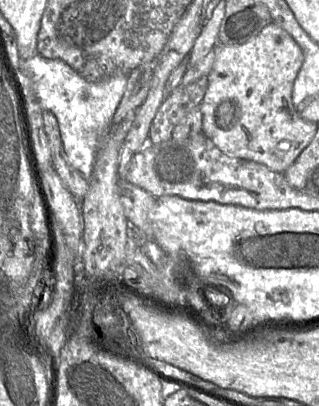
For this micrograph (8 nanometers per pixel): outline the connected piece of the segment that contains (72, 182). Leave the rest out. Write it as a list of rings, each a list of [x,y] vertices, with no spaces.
[[[43,111],[43,126],[49,140],[54,170],[74,198],[81,201],[89,191],[89,179],[86,179],[69,164],[64,151],[58,121],[52,112]]]

